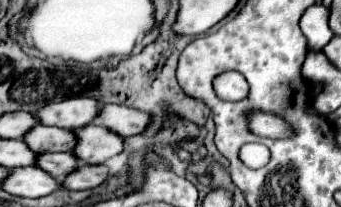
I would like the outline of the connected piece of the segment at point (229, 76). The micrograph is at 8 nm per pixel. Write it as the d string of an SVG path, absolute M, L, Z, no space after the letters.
M227 71L217 76L213 81L216 94L223 100L229 97L243 99L249 93L249 85L243 75L237 71Z

